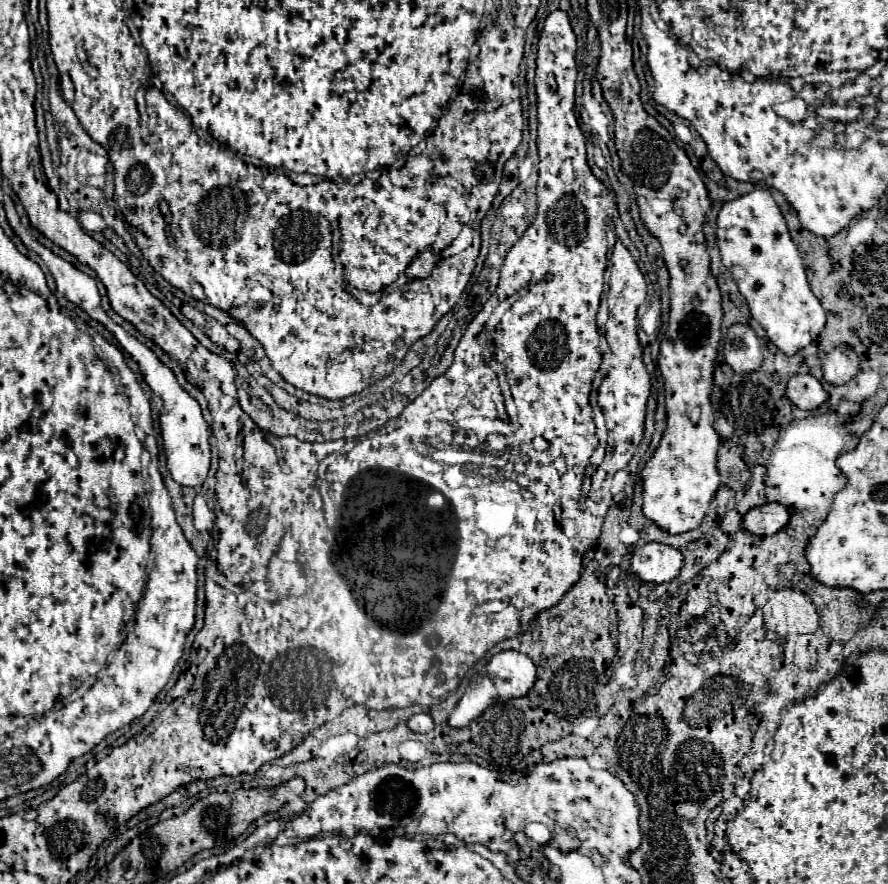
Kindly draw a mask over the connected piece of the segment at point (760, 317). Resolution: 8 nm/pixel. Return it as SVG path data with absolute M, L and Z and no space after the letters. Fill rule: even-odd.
M754 190L726 202L718 214L716 240L722 264L734 274L752 318L760 322L770 342L786 356L808 346L824 328L826 312L806 282L802 258L770 192Z

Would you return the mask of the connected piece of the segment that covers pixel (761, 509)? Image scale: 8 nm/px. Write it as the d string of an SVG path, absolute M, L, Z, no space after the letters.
M762 504L744 516L744 530L756 536L770 536L788 524L790 512L782 504Z

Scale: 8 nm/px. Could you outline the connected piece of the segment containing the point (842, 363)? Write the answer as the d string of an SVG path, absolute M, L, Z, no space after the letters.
M836 346L832 352L822 356L824 380L830 384L846 384L858 374L858 356L848 346Z

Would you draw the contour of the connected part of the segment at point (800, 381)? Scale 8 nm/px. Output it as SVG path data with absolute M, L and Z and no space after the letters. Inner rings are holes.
M808 372L794 374L786 384L786 394L788 394L788 400L802 410L816 410L828 398L820 380L816 380Z

